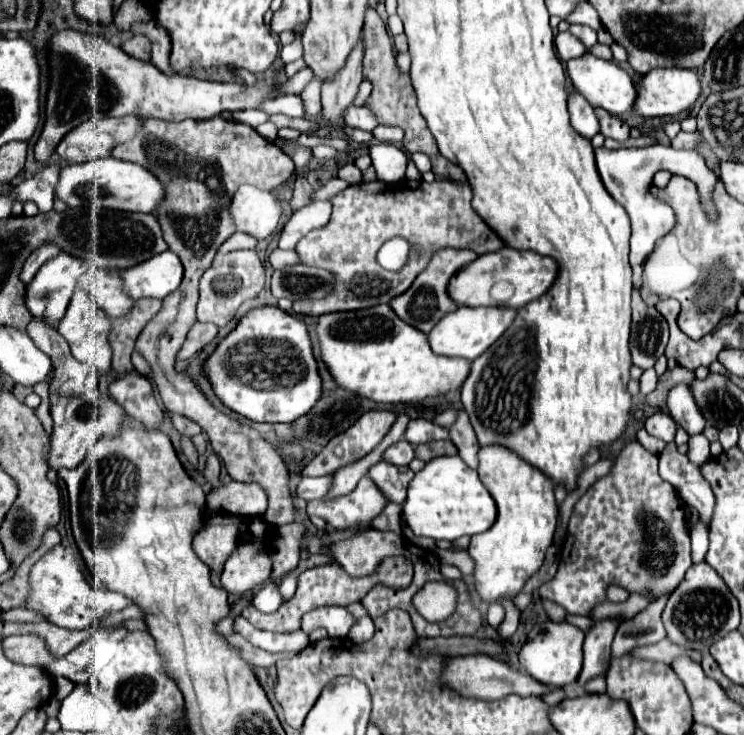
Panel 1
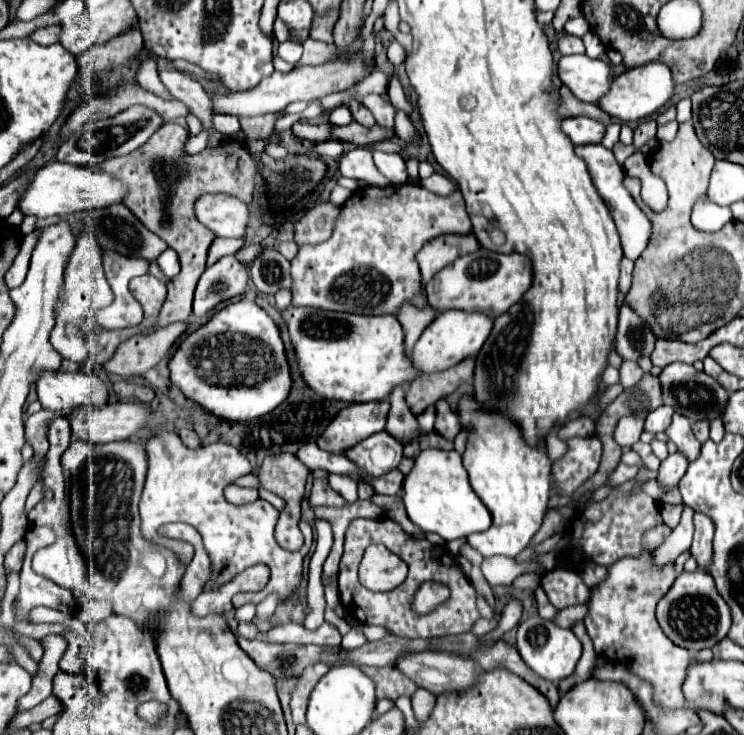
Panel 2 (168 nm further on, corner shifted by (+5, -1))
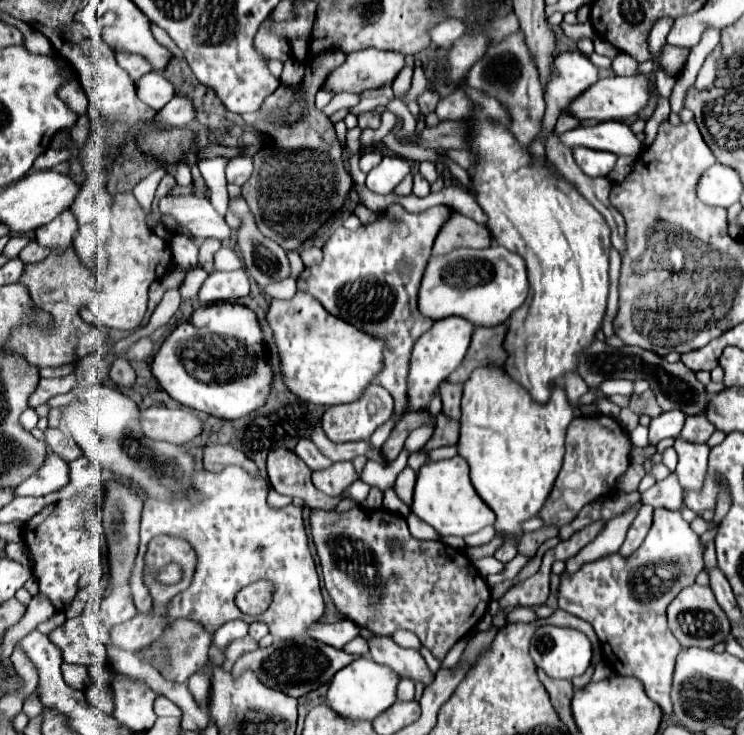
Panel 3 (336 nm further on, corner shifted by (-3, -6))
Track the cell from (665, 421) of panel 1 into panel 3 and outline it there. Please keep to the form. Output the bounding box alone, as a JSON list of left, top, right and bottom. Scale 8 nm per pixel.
[649,410,685,446]

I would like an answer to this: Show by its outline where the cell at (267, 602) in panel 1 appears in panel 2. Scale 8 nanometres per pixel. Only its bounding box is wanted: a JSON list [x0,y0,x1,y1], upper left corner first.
[235,603,257,621]

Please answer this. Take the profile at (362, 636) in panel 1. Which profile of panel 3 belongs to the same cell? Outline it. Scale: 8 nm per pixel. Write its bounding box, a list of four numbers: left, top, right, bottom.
[345,636,369,656]

